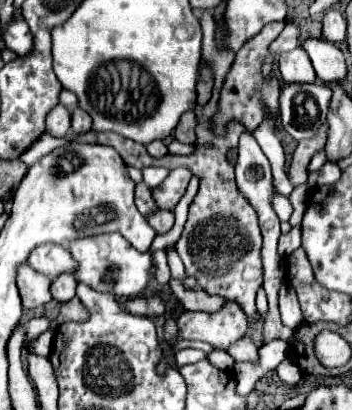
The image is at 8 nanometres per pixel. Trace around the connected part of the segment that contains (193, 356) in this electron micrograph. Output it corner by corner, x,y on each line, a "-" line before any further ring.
184,349
180,351
180,355
176,355
176,367
180,365
188,365
188,363
196,363
200,359
204,359
206,353
204,351
198,351
198,349

